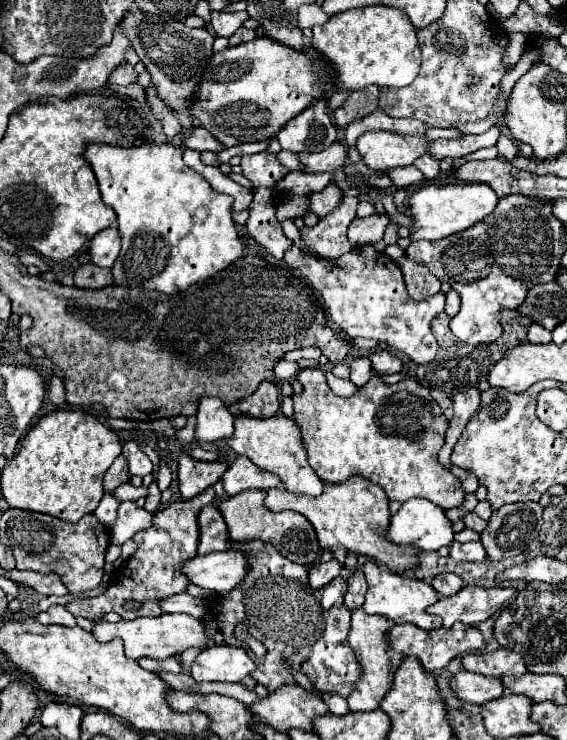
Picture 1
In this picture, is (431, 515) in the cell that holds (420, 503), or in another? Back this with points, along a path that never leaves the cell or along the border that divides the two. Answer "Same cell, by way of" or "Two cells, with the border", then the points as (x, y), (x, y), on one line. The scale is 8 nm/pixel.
Same cell, by way of (426, 509)

